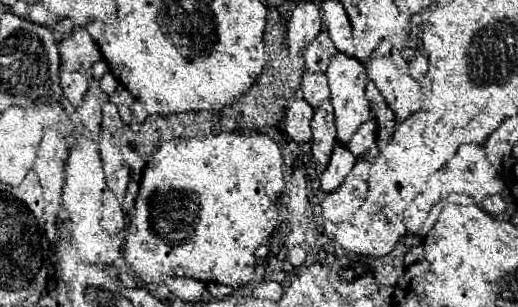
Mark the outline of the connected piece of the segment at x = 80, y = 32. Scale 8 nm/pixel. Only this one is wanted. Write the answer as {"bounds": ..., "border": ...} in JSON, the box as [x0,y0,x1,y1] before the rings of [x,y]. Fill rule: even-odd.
{"bounds":[59,25,101,73],"border":[[[77,25],[61,43],[59,43],[59,61],[65,69],[77,69],[87,73],[93,63],[101,61],[101,49],[85,31],[85,27]]]}

